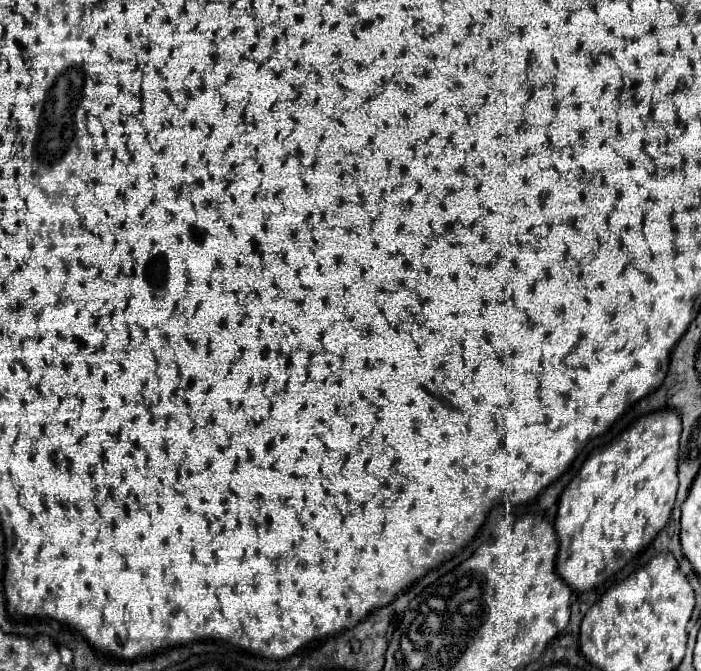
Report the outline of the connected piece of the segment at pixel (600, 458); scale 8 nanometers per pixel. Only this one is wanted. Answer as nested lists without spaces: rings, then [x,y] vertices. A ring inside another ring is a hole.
[[[656,411],[640,417],[608,447],[592,453],[584,461],[580,477],[576,475],[560,495],[554,521],[554,529],[560,541],[560,549],[556,555],[556,573],[576,593],[596,589],[596,585],[604,583],[616,571],[624,569],[626,563],[632,561],[640,551],[644,551],[664,529],[664,525],[668,525],[668,517],[672,513],[678,491],[676,469],[680,429],[682,425],[676,411]]]

